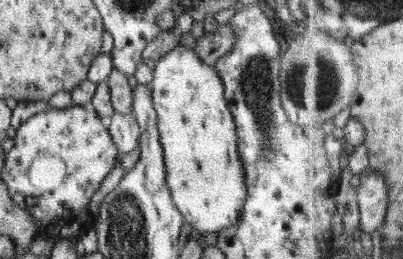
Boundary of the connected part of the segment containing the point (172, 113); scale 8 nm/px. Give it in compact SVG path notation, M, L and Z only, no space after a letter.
M181 43L156 61L153 77L149 84L150 93L157 113L159 140L172 201L194 230L200 233L225 230L239 220L247 189L244 164L237 150L235 121L224 99L224 85L214 67L204 64L193 49L186 49Z

